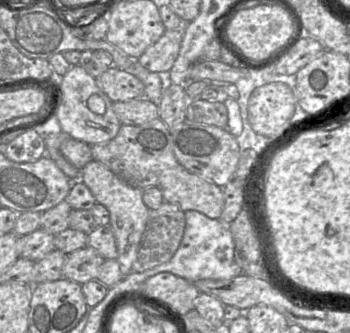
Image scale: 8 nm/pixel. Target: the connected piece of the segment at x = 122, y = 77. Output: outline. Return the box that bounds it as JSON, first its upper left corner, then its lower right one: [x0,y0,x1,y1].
[96,65,144,102]

